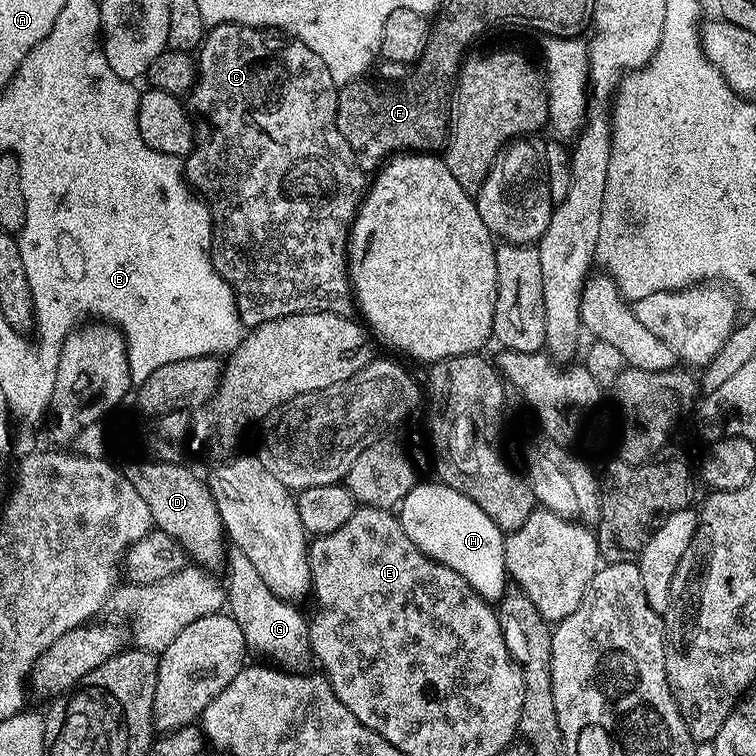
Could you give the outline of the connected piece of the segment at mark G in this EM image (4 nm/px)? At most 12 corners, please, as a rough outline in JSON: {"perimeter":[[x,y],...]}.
{"perimeter":[[240,548],[227,549],[226,608],[247,647],[309,659],[308,620]]}

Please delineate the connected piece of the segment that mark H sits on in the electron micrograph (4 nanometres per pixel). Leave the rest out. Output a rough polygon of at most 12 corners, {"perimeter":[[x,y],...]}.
{"perimeter":[[417,482],[406,538],[498,602],[505,533],[465,492]]}

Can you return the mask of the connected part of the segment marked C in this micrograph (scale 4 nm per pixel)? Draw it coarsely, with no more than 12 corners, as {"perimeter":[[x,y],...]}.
{"perimeter":[[241,24],[154,58],[251,330],[351,317],[366,173],[326,62]]}

